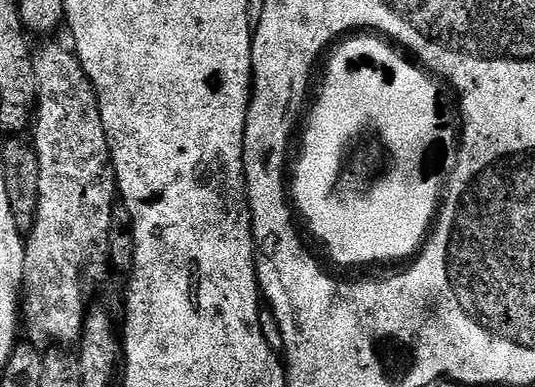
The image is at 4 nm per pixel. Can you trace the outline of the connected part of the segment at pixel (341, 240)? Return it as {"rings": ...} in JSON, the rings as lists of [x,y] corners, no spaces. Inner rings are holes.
{"rings":[[[359,33],[354,37],[344,38],[330,52],[332,55],[327,63],[327,76],[323,79],[323,88],[320,89],[315,104],[313,104],[314,99],[310,104],[311,116],[308,117],[307,128],[303,131],[303,148],[299,151],[299,160],[296,163],[294,160],[293,163],[293,182],[290,184],[289,191],[293,196],[294,206],[301,219],[301,214],[303,214],[304,221],[311,226],[312,233],[327,246],[328,253],[343,267],[355,267],[358,263],[383,263],[386,259],[403,259],[406,255],[414,256],[422,248],[432,230],[433,220],[436,218],[437,208],[441,203],[439,163],[445,162],[447,154],[450,151],[452,154],[457,147],[457,107],[452,96],[450,99],[434,83],[436,80],[418,62],[412,61],[402,50],[399,52],[394,49],[399,50],[386,38],[376,37],[371,33]],[[355,147],[359,147],[360,159],[351,160],[355,155]]]}

